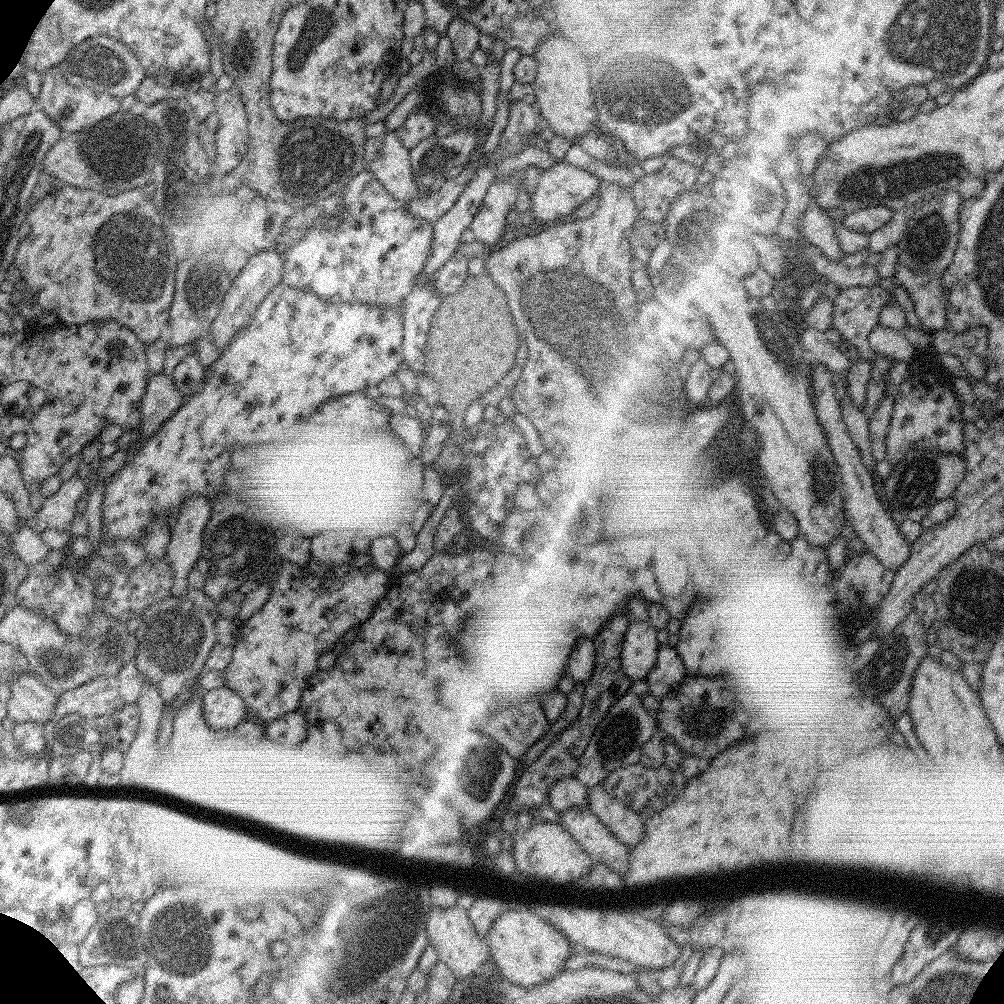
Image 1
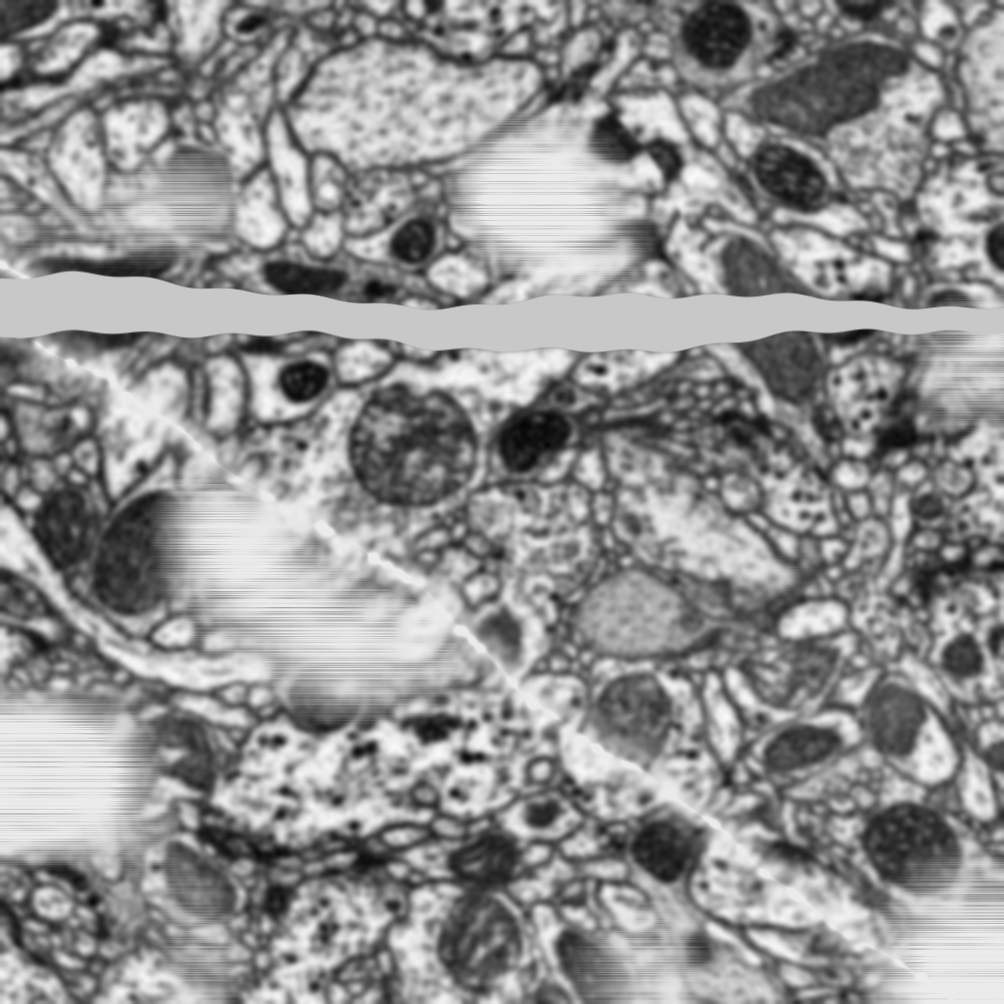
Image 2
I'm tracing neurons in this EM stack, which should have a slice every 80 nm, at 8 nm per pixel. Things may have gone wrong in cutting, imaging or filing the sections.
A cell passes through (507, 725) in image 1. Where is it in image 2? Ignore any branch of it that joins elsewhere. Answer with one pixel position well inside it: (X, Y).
(354, 361)

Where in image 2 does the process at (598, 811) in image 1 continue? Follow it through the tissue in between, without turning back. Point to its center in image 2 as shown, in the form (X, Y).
(327, 177)

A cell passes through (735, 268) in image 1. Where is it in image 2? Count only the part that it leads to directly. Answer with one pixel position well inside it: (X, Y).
(851, 475)

